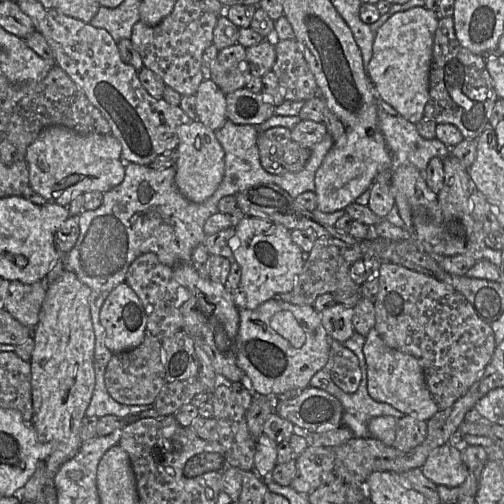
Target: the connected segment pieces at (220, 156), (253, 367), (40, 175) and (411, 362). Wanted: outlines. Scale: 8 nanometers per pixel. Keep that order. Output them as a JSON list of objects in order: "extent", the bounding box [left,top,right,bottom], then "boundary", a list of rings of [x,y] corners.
[{"extent":[175,119,225,203],"boundary":[[[198,119],[178,126],[176,134],[179,144],[176,148],[175,183],[179,192],[189,201],[202,203],[214,194],[225,172],[225,152],[215,132]]]},{"extent":[237,298,334,396],"boundary":[[[272,298],[254,310],[239,308],[239,317],[237,365],[251,380],[252,392],[275,396],[291,389],[303,390],[310,386],[311,378],[327,364],[334,339],[327,334],[321,314],[313,305],[296,305]]]},{"extent":[25,125,125,206],"boundary":[[[61,125],[43,129],[28,146],[25,161],[29,185],[48,202],[61,206],[68,206],[79,194],[93,191],[105,193],[120,185],[125,177],[122,147],[112,134],[81,135]]]},{"extent":[363,327,439,421],"boundary":[[[373,327],[365,338],[363,353],[367,363],[367,390],[378,402],[388,403],[406,415],[428,421],[439,407],[427,387],[423,369],[412,355],[390,348]]]}]

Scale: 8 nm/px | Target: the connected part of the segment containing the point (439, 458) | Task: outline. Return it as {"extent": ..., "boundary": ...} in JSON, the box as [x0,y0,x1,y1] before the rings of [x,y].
{"extent":[421,444,467,487],"boundary":[[[445,444],[433,450],[421,467],[426,478],[436,485],[459,487],[467,477],[462,452]]]}

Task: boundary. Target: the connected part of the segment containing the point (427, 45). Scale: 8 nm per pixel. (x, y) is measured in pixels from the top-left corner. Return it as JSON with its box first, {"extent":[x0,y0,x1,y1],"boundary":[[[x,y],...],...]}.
{"extent":[368,7,439,124],"boundary":[[[413,7],[390,16],[374,37],[368,76],[381,98],[391,105],[398,115],[414,124],[424,117],[424,108],[429,99],[434,35],[439,20],[434,11],[425,7]]]}

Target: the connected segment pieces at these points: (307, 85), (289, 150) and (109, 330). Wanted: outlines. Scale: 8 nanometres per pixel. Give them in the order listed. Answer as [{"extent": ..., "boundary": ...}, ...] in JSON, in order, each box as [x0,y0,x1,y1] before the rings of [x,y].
[{"extent":[272,39,319,101],"boundary":[[[296,39],[275,42],[276,60],[272,71],[276,74],[285,100],[307,101],[319,95],[319,89],[304,52]]]},{"extent":[257,126,311,174],"boundary":[[[277,126],[259,133],[257,147],[262,167],[270,174],[299,172],[306,165],[311,149],[295,142],[291,129]]]},{"extent":[100,281,147,353],"boundary":[[[125,281],[115,287],[100,311],[100,321],[105,329],[104,342],[112,353],[120,353],[138,347],[145,338],[147,314],[140,298]]]}]

